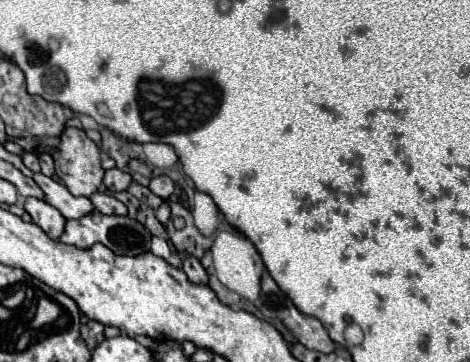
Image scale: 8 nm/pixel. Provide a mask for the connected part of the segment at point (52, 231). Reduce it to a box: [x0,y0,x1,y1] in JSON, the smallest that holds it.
[25,197,65,239]

